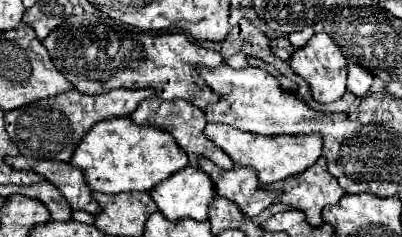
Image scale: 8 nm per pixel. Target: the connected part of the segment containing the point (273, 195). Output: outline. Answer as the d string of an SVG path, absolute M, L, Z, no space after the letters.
M200 158L200 168L212 178L216 194L236 202L250 218L258 216L280 196L280 192L268 192L260 188L260 180L256 180L256 170L252 168L236 166L234 170L222 170L208 158Z

